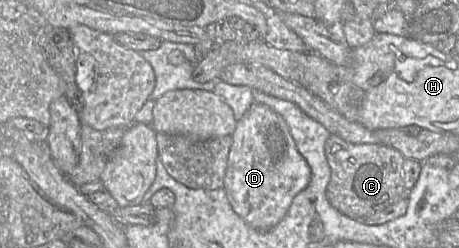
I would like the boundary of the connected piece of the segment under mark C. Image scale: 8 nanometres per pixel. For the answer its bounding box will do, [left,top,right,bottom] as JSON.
[325,134,405,220]

